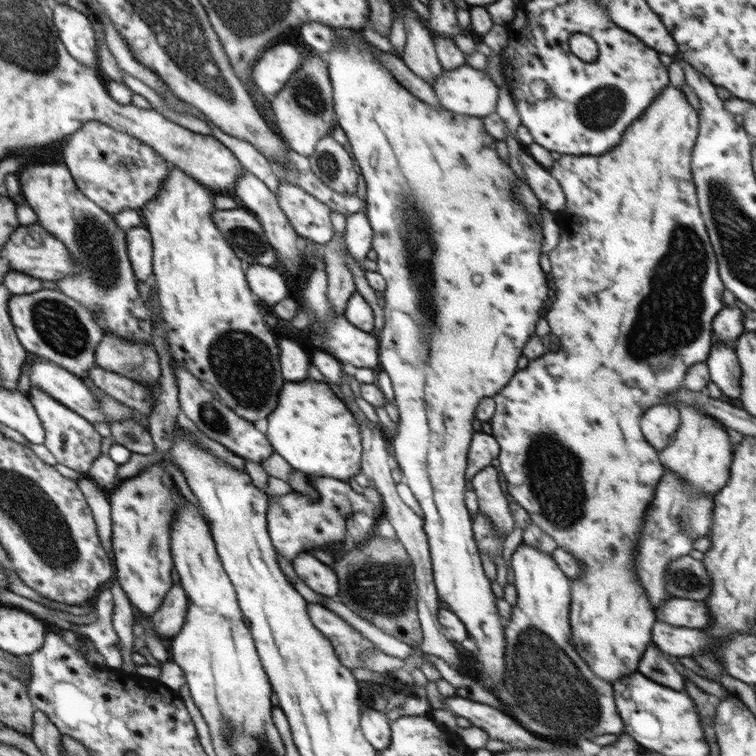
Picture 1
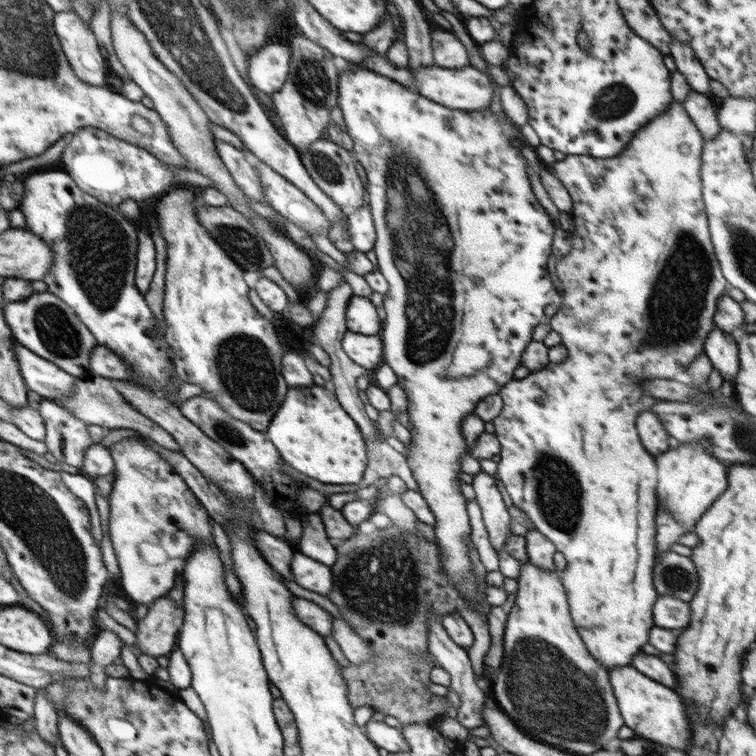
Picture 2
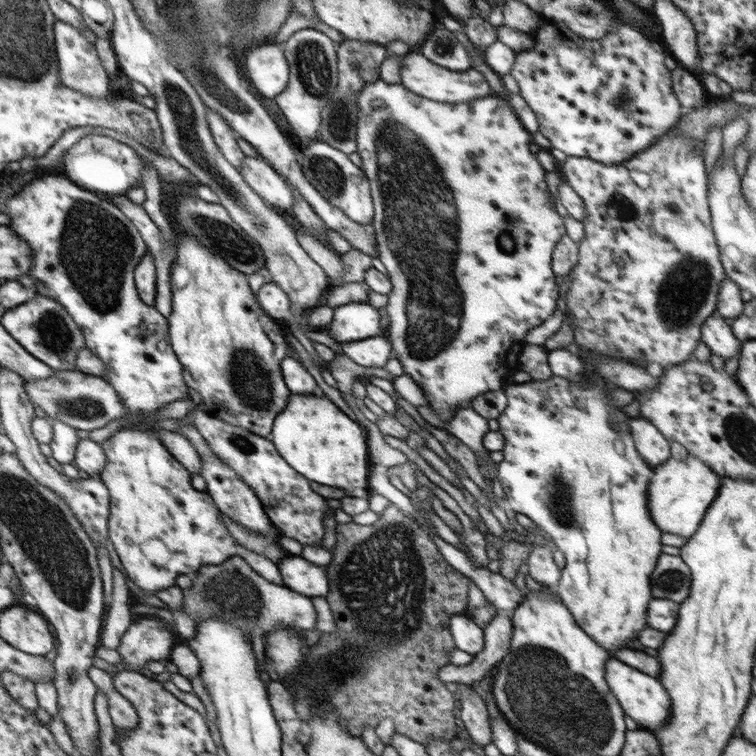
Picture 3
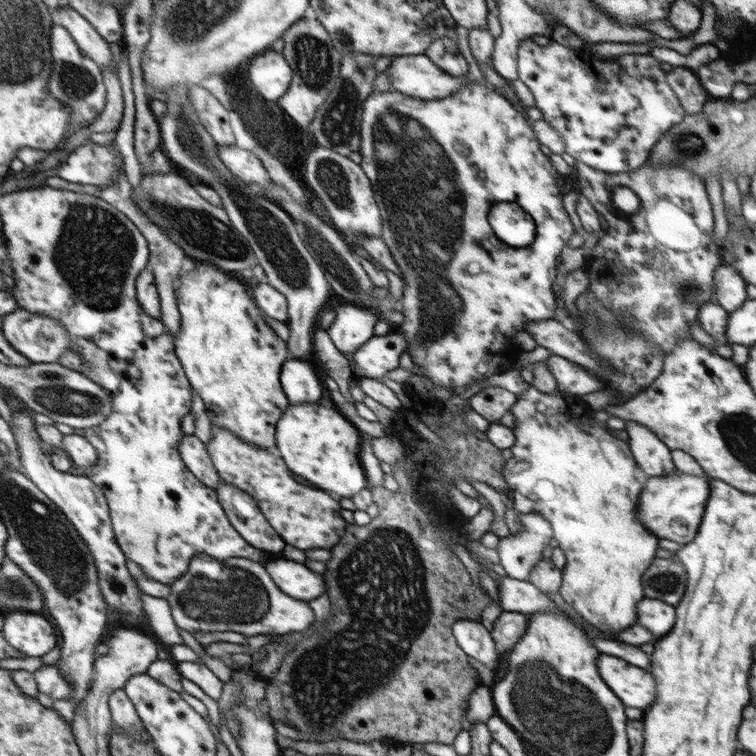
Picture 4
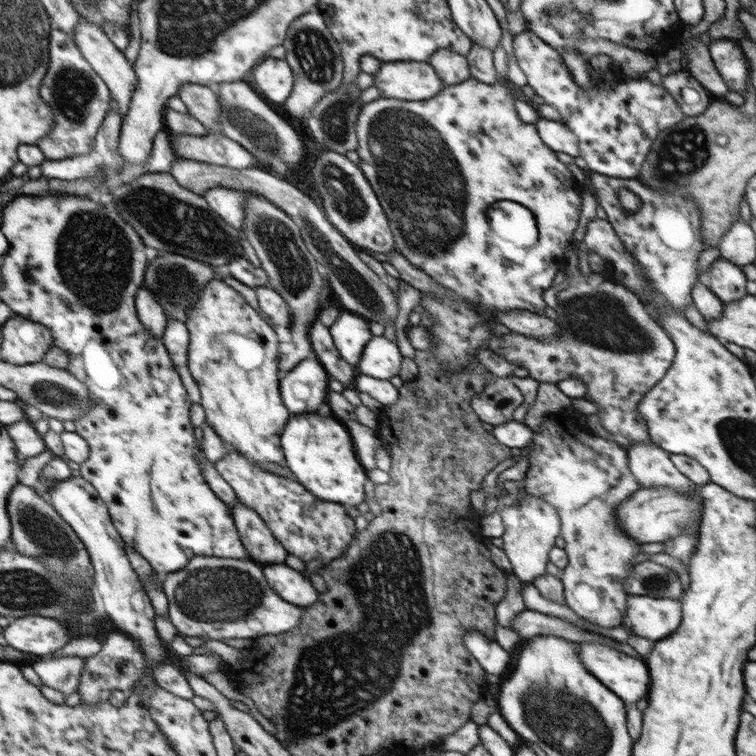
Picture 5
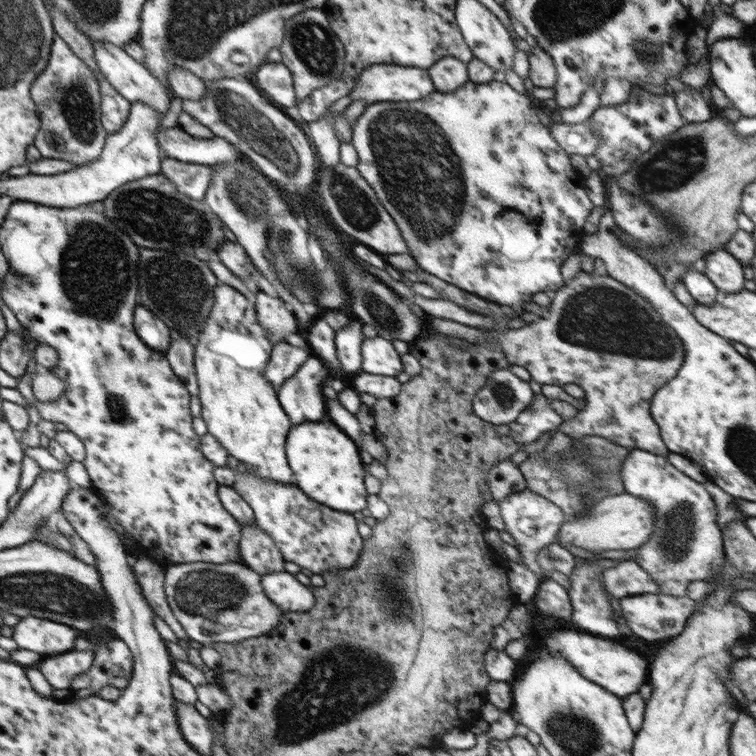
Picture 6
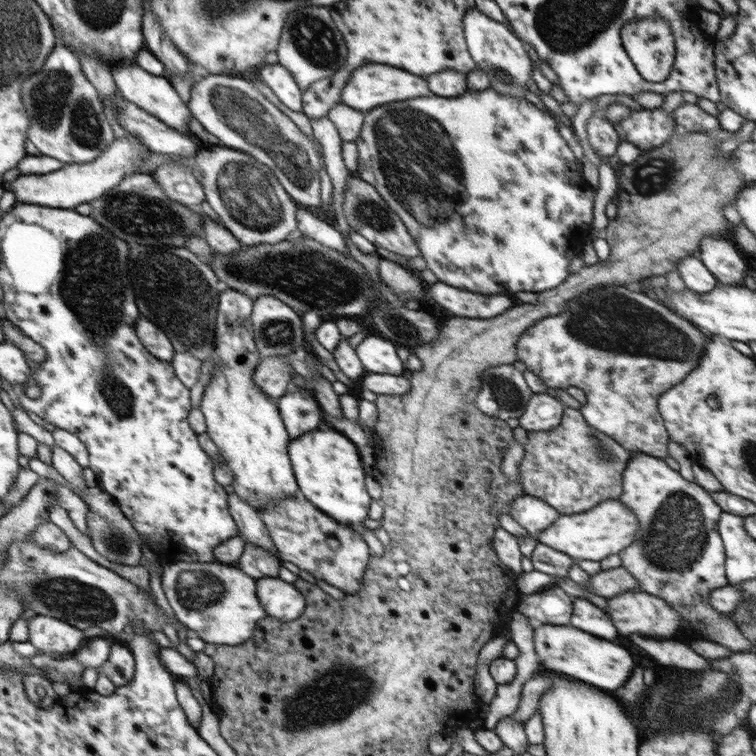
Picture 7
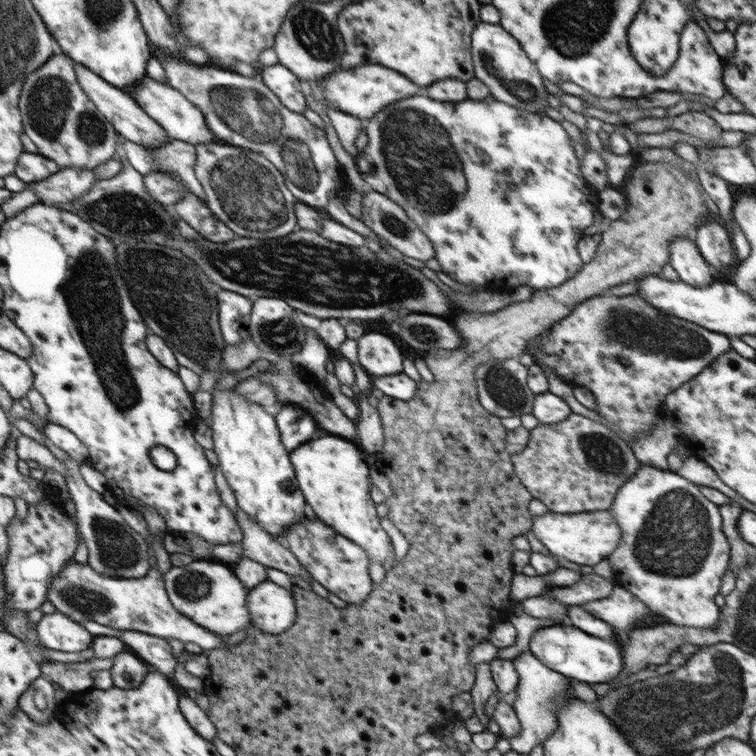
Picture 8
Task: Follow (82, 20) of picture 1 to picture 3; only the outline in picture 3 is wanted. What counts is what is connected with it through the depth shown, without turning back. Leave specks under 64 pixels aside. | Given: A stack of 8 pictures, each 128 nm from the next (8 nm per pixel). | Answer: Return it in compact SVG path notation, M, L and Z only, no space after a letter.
M64 21L56 22L55 34L60 67L62 68L63 85L92 98L106 98L110 96L108 74L106 74L106 69L102 67L102 61L96 54L96 48L90 44L91 40L88 40L88 36L80 32L79 28L72 27L72 24Z

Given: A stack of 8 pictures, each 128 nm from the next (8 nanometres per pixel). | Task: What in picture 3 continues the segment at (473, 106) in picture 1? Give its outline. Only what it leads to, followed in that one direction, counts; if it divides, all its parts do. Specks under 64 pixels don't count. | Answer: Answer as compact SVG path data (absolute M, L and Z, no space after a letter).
M412 49L400 60L400 84L421 97L452 104L465 103L494 94L486 78L478 70L473 68L463 72L447 70L434 62L430 62L417 49Z

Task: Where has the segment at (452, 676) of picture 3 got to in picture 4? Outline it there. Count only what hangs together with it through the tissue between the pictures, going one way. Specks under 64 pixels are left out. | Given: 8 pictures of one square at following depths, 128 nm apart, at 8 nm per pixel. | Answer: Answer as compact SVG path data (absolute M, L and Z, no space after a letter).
M503 611L491 633L499 652L508 652L524 636L525 627L528 627L528 616L522 612Z

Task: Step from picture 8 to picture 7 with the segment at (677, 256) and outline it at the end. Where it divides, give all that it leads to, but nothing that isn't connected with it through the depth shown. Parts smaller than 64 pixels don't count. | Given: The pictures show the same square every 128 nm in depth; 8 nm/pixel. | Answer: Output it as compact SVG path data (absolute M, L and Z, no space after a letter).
M690 255L683 258L676 270L679 272L685 288L693 290L695 293L707 293L716 285L719 285L718 280L712 276L698 255Z

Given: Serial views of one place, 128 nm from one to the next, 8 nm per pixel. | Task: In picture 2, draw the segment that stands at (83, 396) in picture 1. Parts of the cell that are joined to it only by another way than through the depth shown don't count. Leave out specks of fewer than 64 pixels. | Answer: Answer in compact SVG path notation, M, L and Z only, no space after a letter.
M20 343L13 346L13 351L29 390L34 390L50 400L63 399L71 395L76 376L64 372L57 364L34 354Z

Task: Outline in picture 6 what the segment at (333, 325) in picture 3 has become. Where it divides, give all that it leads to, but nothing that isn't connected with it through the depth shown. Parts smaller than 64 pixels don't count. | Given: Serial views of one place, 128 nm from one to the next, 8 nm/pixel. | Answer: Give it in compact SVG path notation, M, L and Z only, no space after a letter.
M351 320L348 326L335 331L337 357L344 373L354 373L361 369L361 348L365 339L363 325L360 320Z

